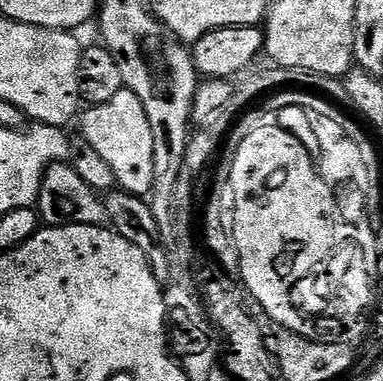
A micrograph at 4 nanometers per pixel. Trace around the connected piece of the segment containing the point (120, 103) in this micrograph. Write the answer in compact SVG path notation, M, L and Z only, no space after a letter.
M124 89L118 92L118 96L106 100L106 104L89 105L79 122L79 133L90 144L90 148L94 148L94 152L98 152L98 156L110 164L110 172L114 172L119 189L137 196L151 195L154 184L154 132L150 128L150 120L146 120L146 108L142 108L142 100L138 100L134 92Z

